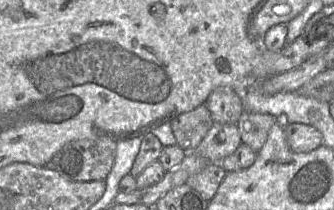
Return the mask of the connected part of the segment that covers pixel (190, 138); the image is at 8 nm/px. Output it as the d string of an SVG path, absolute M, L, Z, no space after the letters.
M205 104L182 113L170 121L176 145L186 153L194 152L214 125L211 113Z

